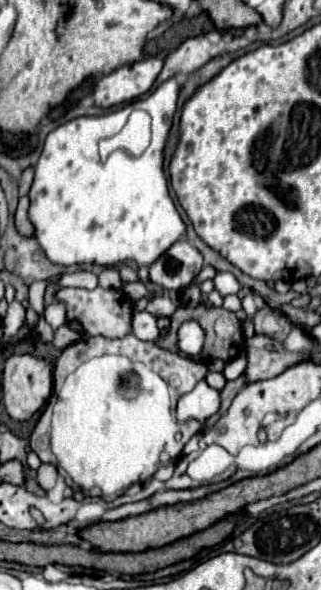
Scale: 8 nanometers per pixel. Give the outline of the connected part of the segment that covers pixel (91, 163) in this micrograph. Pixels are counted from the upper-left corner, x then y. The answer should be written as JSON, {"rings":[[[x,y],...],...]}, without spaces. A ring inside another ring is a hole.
{"rings":[[[169,78],[155,92],[125,108],[103,116],[81,116],[49,132],[35,166],[35,180],[29,192],[29,218],[35,226],[35,238],[41,250],[53,264],[121,268],[127,260],[133,260],[139,266],[151,266],[171,244],[185,236],[187,226],[169,196],[163,172],[165,144],[181,88],[177,78]],[[135,108],[143,108],[151,114],[153,136],[149,148],[137,158],[113,154],[103,164],[97,152],[99,138],[117,134]]]}

